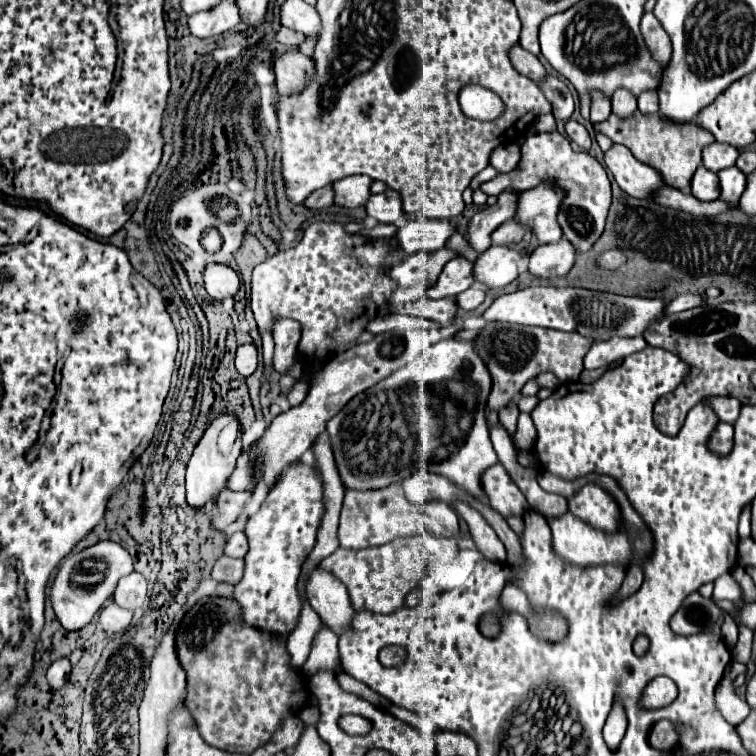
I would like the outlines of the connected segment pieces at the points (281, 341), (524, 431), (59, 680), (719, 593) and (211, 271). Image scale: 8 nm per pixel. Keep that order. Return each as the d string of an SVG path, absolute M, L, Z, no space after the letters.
M283 318L275 322L272 331L275 352L273 352L273 367L282 376L295 363L295 354L301 340L301 324L291 318Z
M519 414L517 430L513 434L517 448L521 451L526 451L526 441L534 441L535 436L537 436L537 432L535 432L531 416L529 414Z
M59 658L59 660L55 660L55 662L49 666L49 670L47 670L47 682L49 682L49 686L51 686L51 688L61 688L61 686L65 684L69 672L71 672L69 658Z
M731 574L719 576L719 580L715 580L713 586L715 586L713 588L713 598L731 600L731 602L741 600L741 588L739 588L739 584L735 582L735 578Z
M207 264L203 278L211 298L223 300L227 294L237 294L239 290L239 278L235 270L225 264Z

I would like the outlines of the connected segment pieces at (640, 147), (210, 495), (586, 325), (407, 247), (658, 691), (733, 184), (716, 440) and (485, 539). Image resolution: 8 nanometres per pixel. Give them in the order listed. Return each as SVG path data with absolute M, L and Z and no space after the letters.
M639 110L635 112L635 118L619 118L611 112L609 120L593 124L595 132L609 134L609 138L615 144L623 144L631 150L631 154L645 164L655 166L663 180L673 188L687 188L691 184L691 176L695 174L697 166L701 164L701 148L711 144L715 138L705 128L699 128L695 122L691 124L671 124L671 120L663 120L659 112L645 116Z
M223 412L215 416L207 428L199 444L195 446L191 460L187 464L187 502L193 508L203 508L207 502L213 502L217 494L225 488L227 478L235 470L235 462L241 454L241 426L235 414Z
M529 286L511 294L499 296L487 310L485 320L501 320L513 324L543 326L555 330L569 330L587 336L593 342L603 342L613 336L639 336L643 330L663 314L667 302L663 298L639 298L619 296L609 292L591 292L585 288L561 288L561 286Z
M415 218L397 230L399 246L405 256L417 252L433 252L445 246L445 240L453 234L453 226L447 220Z
M659 676L655 680L649 682L649 686L645 688L643 696L641 696L641 704L643 708L663 708L667 704L671 704L677 696L677 686L673 684L671 678Z
M731 166L723 172L717 172L719 178L719 200L727 204L737 204L743 190L745 190L745 174L739 172L739 168Z
M717 422L715 432L711 432L709 448L715 454L727 456L727 452L731 452L731 448L733 448L733 426L727 422Z
M455 502L453 508L465 518L465 522L469 526L469 532L471 532L471 538L475 542L475 548L487 560L505 562L507 560L507 550L505 550L503 542L497 538L497 534L493 532L493 528L483 520L483 516L477 510L473 510L467 504L463 504L463 502Z

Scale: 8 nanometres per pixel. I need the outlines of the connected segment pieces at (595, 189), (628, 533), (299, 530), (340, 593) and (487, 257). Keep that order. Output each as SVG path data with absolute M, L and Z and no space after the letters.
M543 132L529 136L521 146L519 168L509 174L499 174L493 180L481 184L481 190L485 194L497 196L505 190L523 192L529 190L529 186L537 186L543 182L559 188L565 194L557 216L563 236L577 248L577 252L591 250L605 226L607 210L611 204L611 184L605 168L589 152L573 152L569 140L559 132Z
M541 472L539 474L539 486L545 492L551 494L559 494L563 498L571 498L575 496L575 492L587 484L599 484L599 488L603 488L605 492L611 492L611 496L615 496L615 502L619 504L619 512L621 512L621 526L619 532L597 532L595 528L589 528L587 524L583 524L583 520L579 520L577 516L571 516L571 512L565 512L557 518L551 518L551 530L553 530L553 548L559 556L563 556L565 560L579 564L579 566L591 566L591 564L607 564L607 562L623 562L627 564L627 576L621 584L621 588L631 588L631 578L633 582L641 582L643 580L643 572L641 572L641 556L645 556L645 552L651 550L651 530L647 528L647 524L641 520L641 516L635 512L635 508L631 508L627 496L623 494L623 490L615 484L613 478L609 476L599 476L599 474L589 474L587 478L579 478L575 482L565 482L549 472Z
M299 462L281 476L281 480L269 490L259 512L247 520L245 534L249 538L249 552L245 558L245 574L233 592L233 600L237 600L237 604L241 606L241 618L247 626L259 628L261 632L267 632L279 638L289 636L297 628L301 608L303 608L303 598L297 590L297 580L299 580L301 564L305 556L315 546L315 536L321 524L321 516L323 516L323 486L321 486L319 472L317 468Z
M315 566L305 582L305 594L319 618L337 634L341 634L353 616L347 588L331 572Z
M491 246L475 258L473 280L487 288L503 288L517 278L517 262L521 254L515 248Z

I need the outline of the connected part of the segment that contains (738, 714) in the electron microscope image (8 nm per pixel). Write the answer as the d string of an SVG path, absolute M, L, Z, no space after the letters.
M721 680L721 684L715 690L715 702L717 702L717 708L721 710L723 718L731 726L741 724L749 714L749 704L737 696L731 680Z

